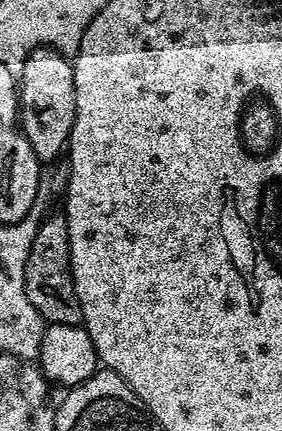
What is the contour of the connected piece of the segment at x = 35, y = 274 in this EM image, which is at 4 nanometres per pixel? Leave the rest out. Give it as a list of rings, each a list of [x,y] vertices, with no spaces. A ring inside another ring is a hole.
[[[48,214],[39,225],[35,239],[27,254],[25,265],[25,293],[33,301],[33,309],[41,313],[48,324],[80,326],[83,321],[81,301],[75,292],[75,282],[71,276],[71,246],[67,236],[66,214]]]

